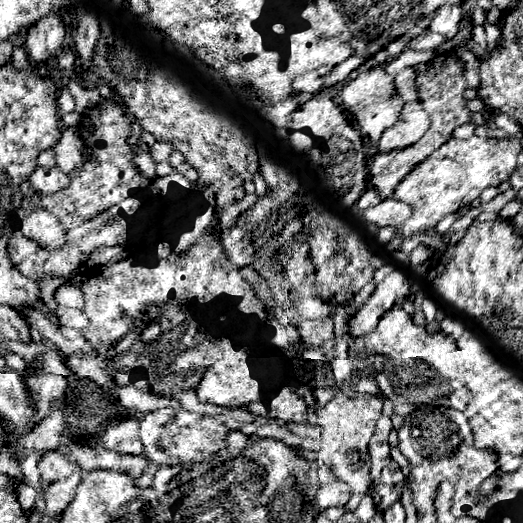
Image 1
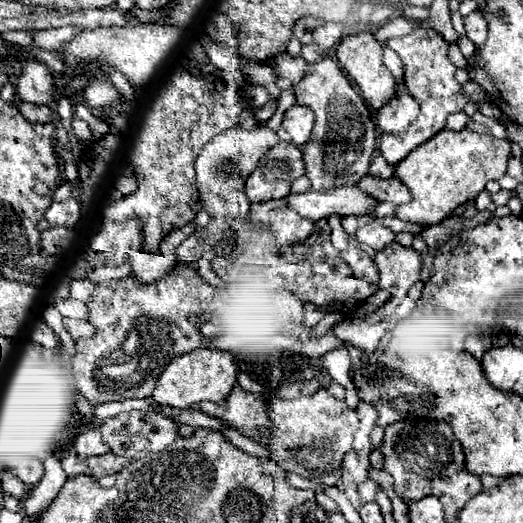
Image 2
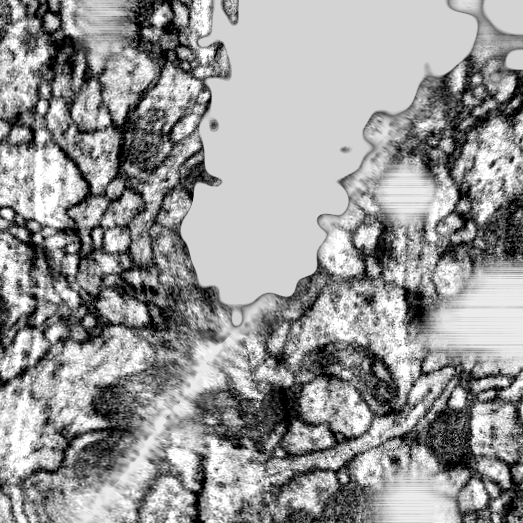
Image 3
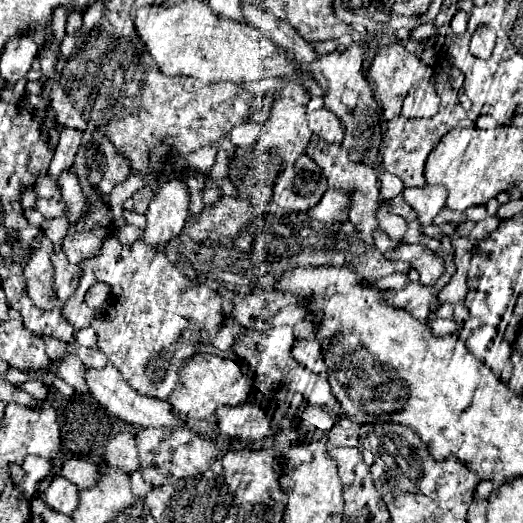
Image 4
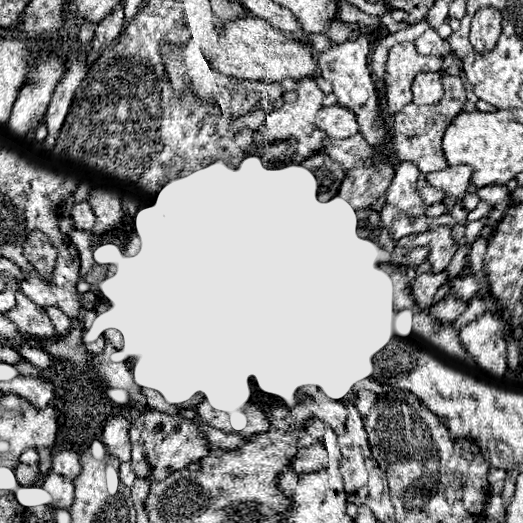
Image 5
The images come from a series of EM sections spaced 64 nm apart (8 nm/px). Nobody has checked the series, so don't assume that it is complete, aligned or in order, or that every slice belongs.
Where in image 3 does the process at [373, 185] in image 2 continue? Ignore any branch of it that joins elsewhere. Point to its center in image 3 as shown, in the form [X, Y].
[88, 213]

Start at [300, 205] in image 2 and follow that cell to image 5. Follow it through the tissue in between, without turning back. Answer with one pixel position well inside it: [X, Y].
[430, 195]

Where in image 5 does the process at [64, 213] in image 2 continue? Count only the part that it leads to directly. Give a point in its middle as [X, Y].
[83, 216]

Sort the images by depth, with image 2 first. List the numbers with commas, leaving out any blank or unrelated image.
2, 1, 3, 4, 5

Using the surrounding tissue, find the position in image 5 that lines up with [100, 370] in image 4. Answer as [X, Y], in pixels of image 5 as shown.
[102, 353]

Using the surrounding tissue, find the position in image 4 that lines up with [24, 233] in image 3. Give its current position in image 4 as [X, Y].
[489, 216]

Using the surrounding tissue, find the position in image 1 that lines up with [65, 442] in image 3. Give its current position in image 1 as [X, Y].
[469, 421]

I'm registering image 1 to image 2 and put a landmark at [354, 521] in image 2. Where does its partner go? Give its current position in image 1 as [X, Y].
[381, 510]

